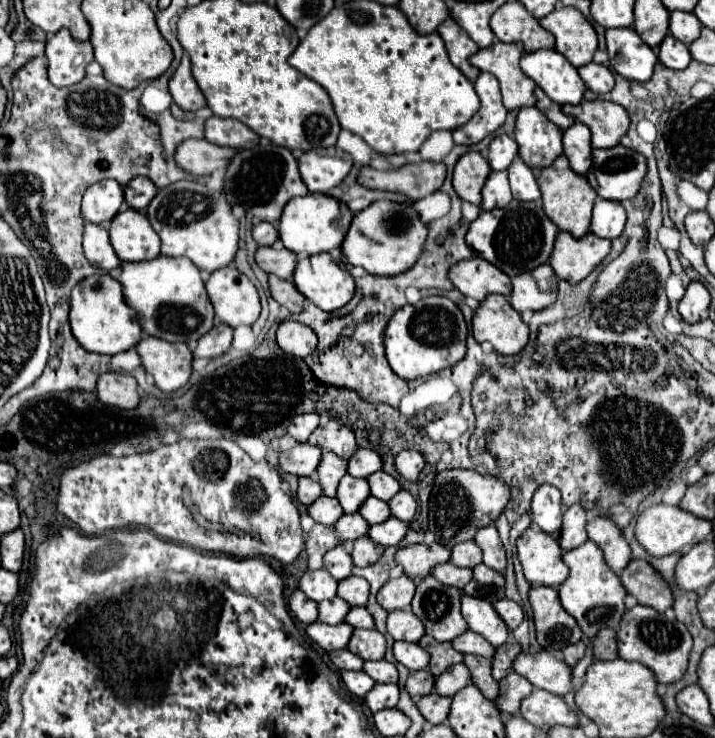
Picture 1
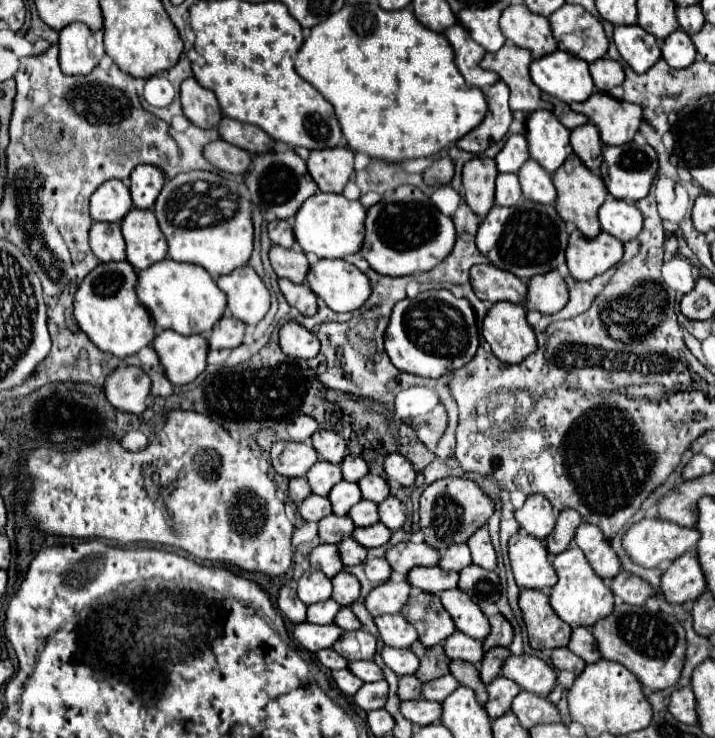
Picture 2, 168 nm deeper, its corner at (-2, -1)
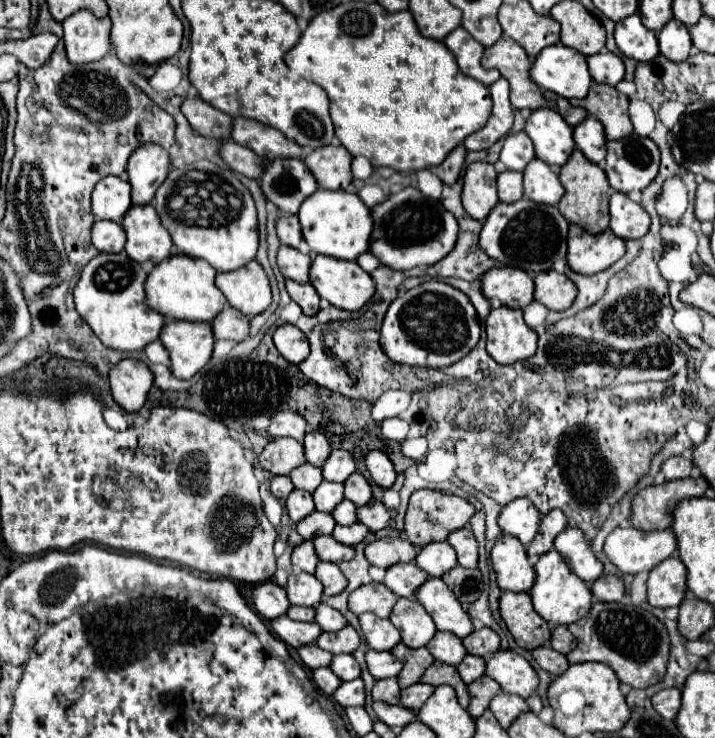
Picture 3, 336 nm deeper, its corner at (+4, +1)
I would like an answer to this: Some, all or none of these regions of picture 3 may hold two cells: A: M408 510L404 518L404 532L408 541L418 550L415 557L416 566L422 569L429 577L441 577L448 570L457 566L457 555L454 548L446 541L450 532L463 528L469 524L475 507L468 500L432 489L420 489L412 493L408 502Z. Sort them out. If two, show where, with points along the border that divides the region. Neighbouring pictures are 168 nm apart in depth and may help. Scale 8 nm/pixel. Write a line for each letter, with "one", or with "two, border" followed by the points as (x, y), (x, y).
A: two, border (445, 541), (430, 541), (418, 550)

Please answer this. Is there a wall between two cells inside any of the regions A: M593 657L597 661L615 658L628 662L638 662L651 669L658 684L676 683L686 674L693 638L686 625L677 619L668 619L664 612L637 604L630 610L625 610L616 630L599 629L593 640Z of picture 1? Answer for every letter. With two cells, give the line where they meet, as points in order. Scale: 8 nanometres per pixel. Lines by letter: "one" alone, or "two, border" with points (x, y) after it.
A: two, border (615, 630), (614, 638), (616, 640), (618, 657)

